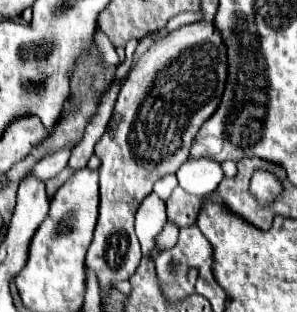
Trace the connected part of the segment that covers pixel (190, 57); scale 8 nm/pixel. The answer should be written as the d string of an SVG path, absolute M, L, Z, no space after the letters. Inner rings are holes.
M198 21L168 33L164 39L156 41L132 67L130 75L124 79L112 119L106 133L96 143L96 155L100 159L100 217L94 231L92 245L88 249L86 265L98 277L100 289L106 293L116 281L128 279L140 265L142 253L140 243L134 233L134 215L140 201L152 191L152 185L168 175L176 173L178 167L188 159L190 145L200 129L200 125L216 111L226 81L226 47L220 33L212 23Z

